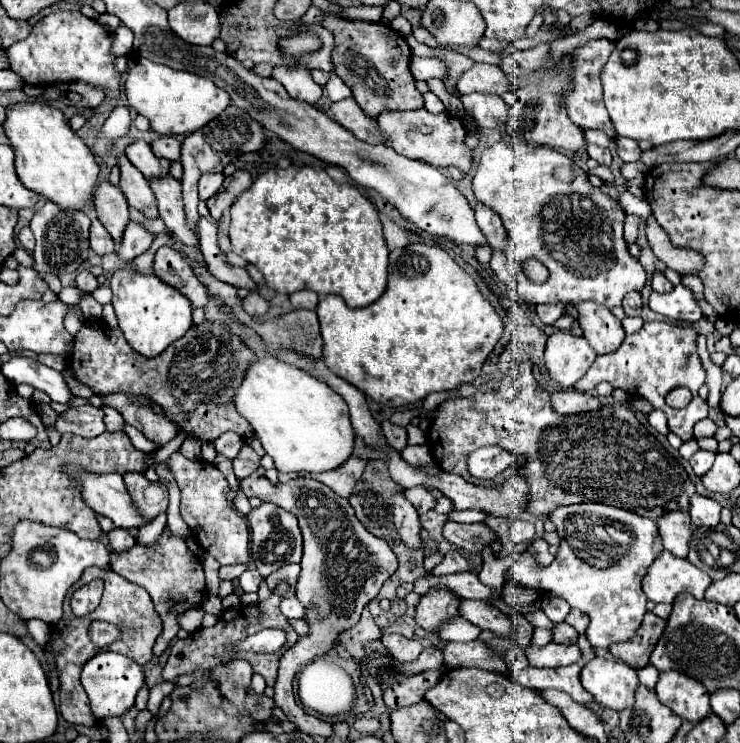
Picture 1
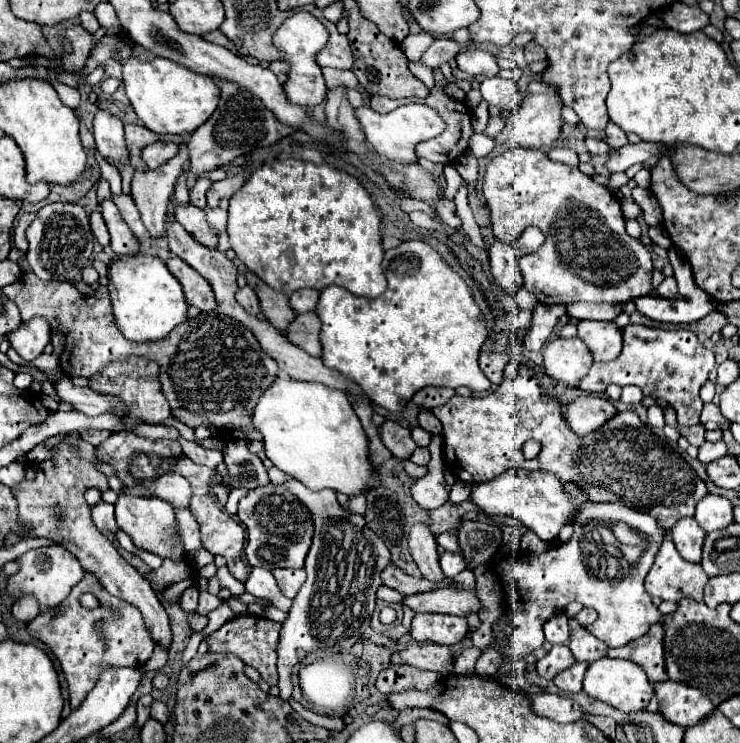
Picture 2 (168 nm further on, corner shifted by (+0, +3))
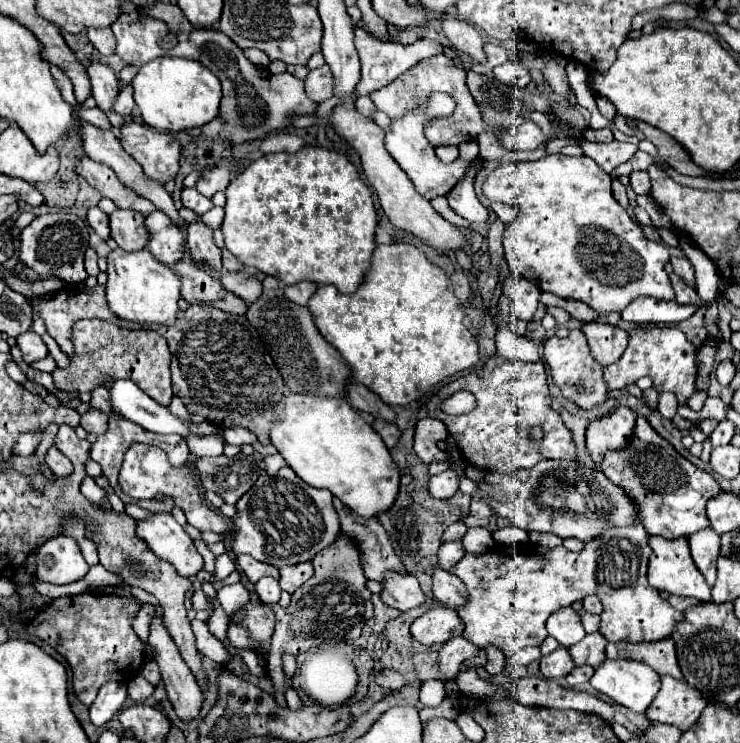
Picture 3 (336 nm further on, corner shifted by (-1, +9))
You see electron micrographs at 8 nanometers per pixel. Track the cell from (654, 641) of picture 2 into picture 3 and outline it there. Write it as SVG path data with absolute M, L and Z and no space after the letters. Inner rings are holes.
M664 639L664 641L656 641L656 643L636 643L636 645L632 645L632 643L610 645L608 643L606 657L642 661L648 667L652 667L658 675L670 675L674 679L682 679L672 639ZM618 655L624 655L624 657L618 657Z

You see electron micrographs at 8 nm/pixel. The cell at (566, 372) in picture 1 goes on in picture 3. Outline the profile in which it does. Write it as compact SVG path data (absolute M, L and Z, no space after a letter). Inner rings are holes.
M572 329L568 337L548 337L544 343L544 359L550 367L552 381L560 387L562 395L576 403L580 409L600 407L608 399L608 385L602 377L602 367L590 355L586 337L580 329Z

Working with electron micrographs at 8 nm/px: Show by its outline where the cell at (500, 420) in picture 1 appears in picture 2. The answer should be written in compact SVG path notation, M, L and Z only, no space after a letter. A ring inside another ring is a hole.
M521 363L513 377L507 377L497 391L489 393L481 399L465 399L453 395L445 405L435 407L433 415L443 425L443 457L445 467L457 479L477 485L483 481L491 481L509 467L525 467L525 469L541 469L555 473L563 483L575 483L591 501L621 501L623 505L649 513L657 519L663 529L671 529L679 517L693 515L699 499L707 495L705 481L697 477L697 473L689 467L689 463L675 451L675 447L663 437L655 435L647 425L641 423L635 411L623 411L611 417L599 431L591 435L575 435L571 427L565 423L559 401L543 393L537 383L537 377L531 365ZM535 439L541 443L541 451L535 459L523 457L523 443Z

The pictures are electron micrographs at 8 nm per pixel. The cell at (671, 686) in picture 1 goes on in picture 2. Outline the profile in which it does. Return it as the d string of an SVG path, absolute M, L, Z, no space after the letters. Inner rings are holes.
M667 679L655 683L653 687L659 699L659 711L671 723L693 727L715 709L707 695L703 695L695 687L687 687L685 683L675 683Z

